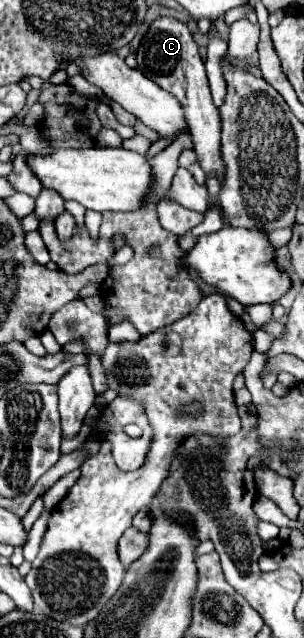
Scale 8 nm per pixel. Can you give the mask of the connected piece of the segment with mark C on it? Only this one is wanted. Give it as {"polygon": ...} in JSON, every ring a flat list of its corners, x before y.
{"polygon":[[168,17,156,19,150,25,146,37,142,39,142,43,138,47,136,61,138,61,138,71,142,75,152,79,156,85,166,89,180,101,180,105,184,107,184,113,186,113,196,159,198,159,202,171,206,173,206,177,210,177,214,173,216,179,222,183,226,169,224,169,224,161,222,161,222,153,220,153,220,115,212,103,204,61,200,59,198,47,194,43,188,27,176,19,168,19]]}

